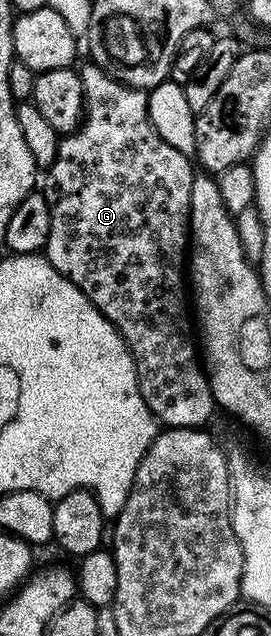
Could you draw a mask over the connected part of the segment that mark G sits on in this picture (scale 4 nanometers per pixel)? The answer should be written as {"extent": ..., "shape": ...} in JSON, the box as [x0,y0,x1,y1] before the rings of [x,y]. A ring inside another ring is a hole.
{"extent":[46,64,218,430],"shape":[[[85,64],[78,73],[84,89],[84,120],[77,130],[61,137],[58,156],[46,170],[52,189],[46,194],[50,208],[46,257],[114,324],[132,354],[142,400],[146,400],[157,423],[168,428],[199,430],[209,425],[207,422],[218,407],[198,353],[186,289],[193,159],[158,136],[150,120],[145,91],[114,80],[100,66]]]}

